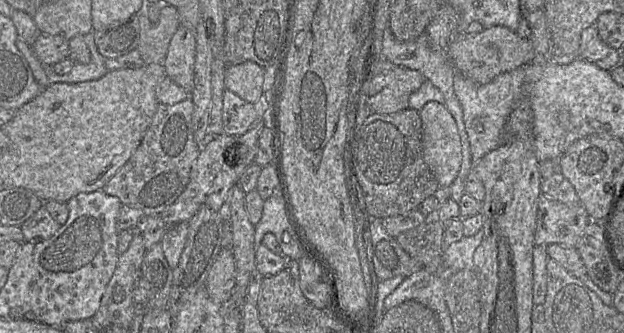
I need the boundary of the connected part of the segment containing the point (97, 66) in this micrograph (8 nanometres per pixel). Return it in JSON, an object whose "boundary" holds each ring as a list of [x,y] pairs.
{"boundary":[[[93,31],[85,35],[84,39],[90,52],[90,62],[88,64],[74,63],[71,71],[65,75],[55,73],[52,65],[43,65],[50,84],[80,83],[98,80],[108,72],[105,67],[106,58],[97,49]]]}

